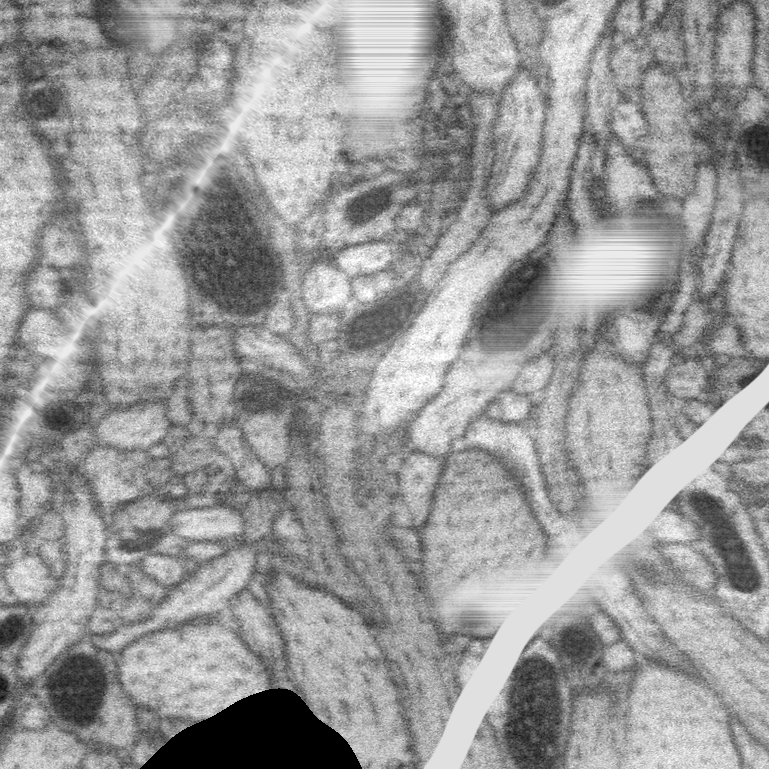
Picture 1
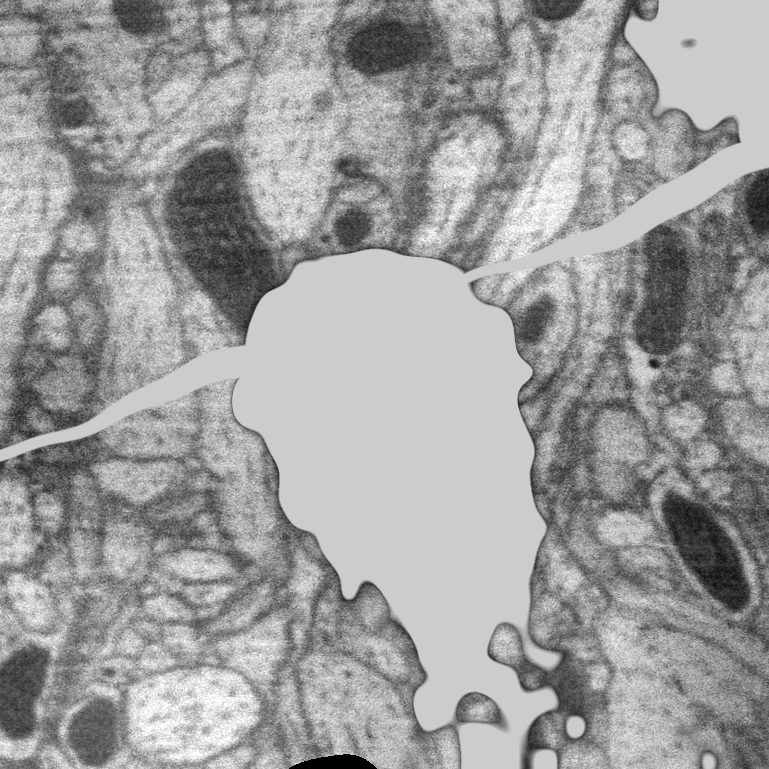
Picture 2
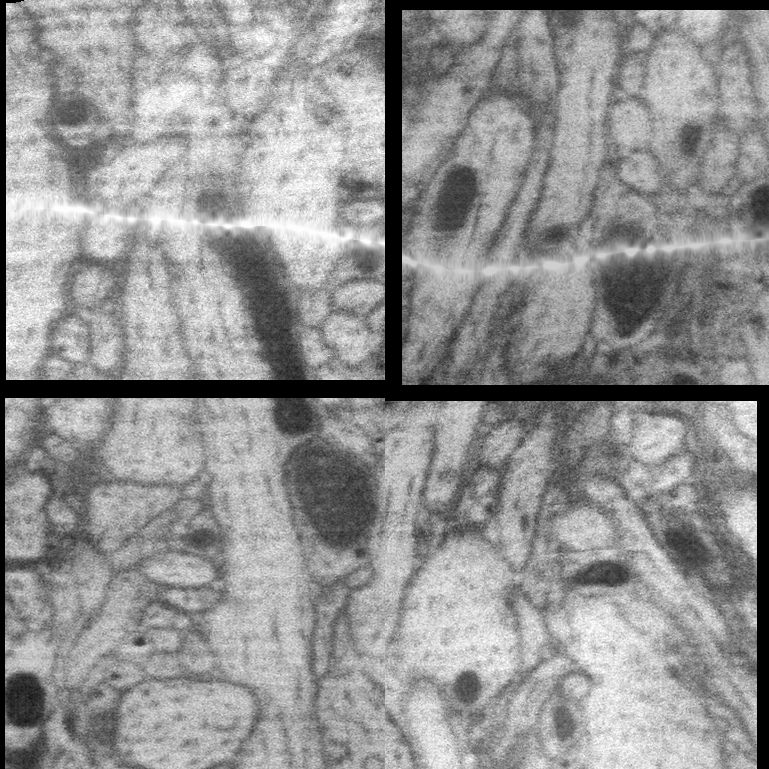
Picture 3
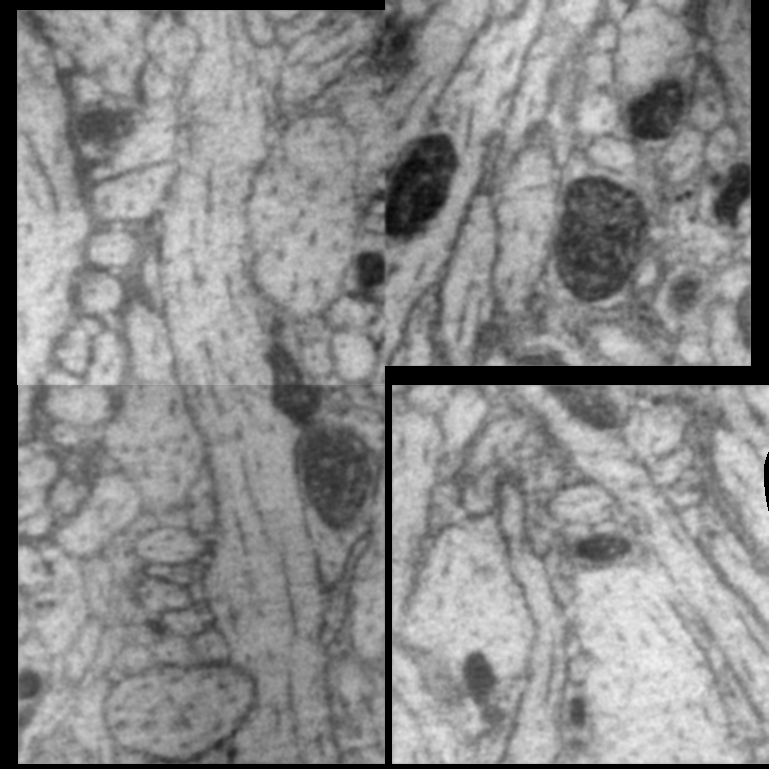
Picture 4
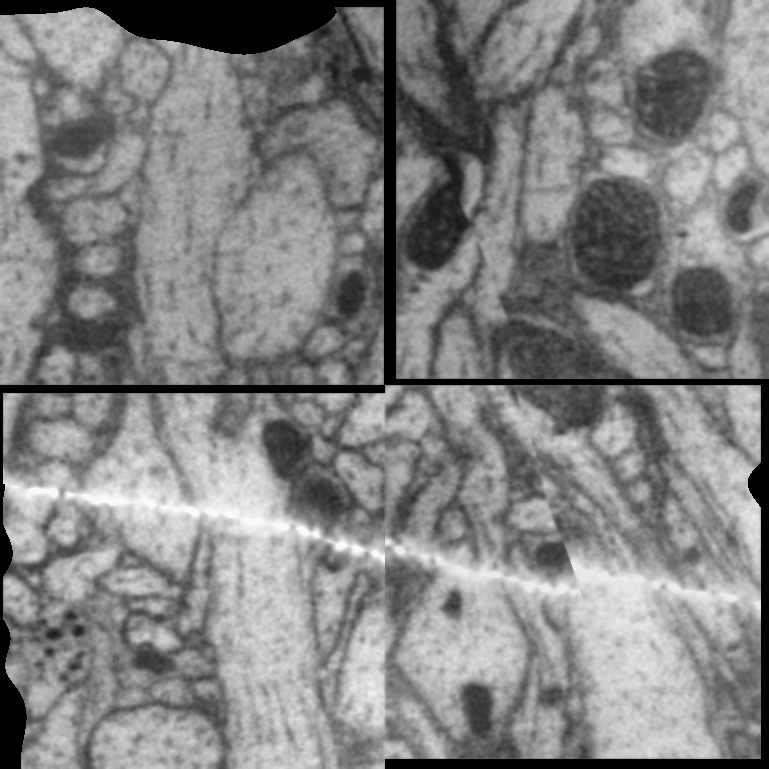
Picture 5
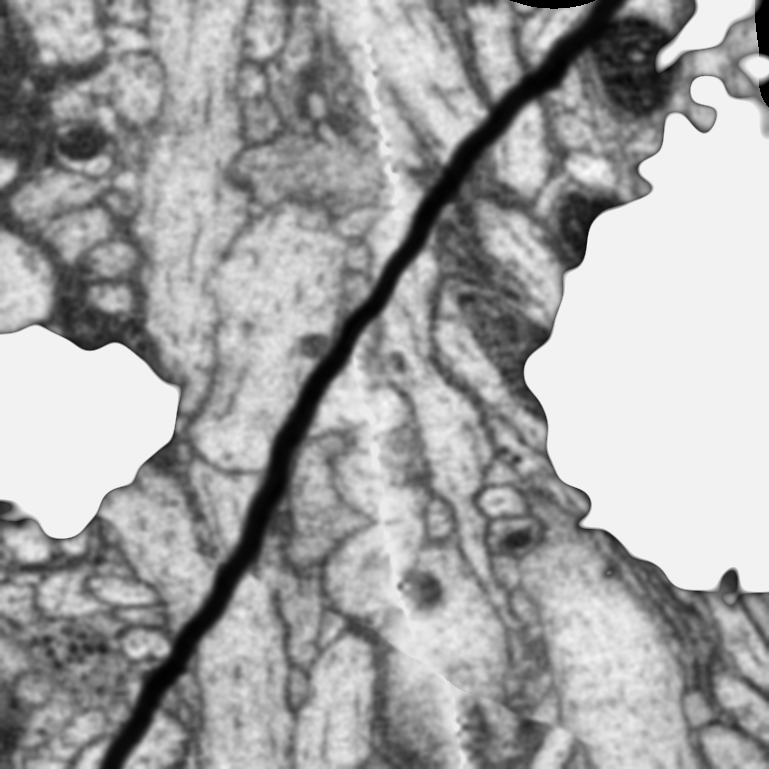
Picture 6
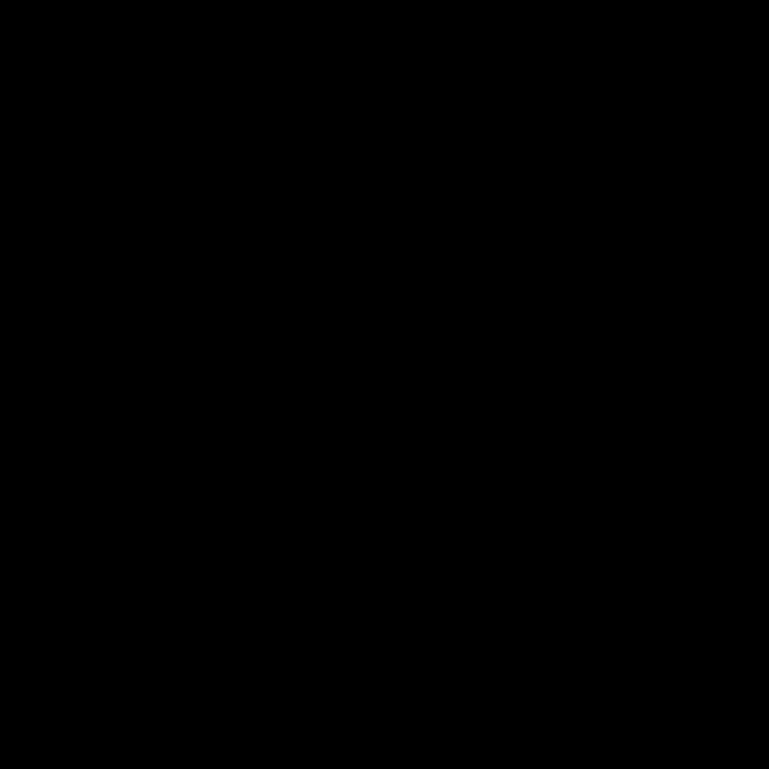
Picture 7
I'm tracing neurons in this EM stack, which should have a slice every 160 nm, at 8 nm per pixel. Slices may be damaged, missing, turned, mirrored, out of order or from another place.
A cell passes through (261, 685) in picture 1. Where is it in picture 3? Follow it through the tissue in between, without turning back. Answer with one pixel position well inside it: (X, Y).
(173, 728)

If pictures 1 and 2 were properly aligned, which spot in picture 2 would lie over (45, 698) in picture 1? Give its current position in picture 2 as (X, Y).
(64, 739)

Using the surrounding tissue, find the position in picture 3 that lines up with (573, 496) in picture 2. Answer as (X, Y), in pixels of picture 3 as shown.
(564, 500)

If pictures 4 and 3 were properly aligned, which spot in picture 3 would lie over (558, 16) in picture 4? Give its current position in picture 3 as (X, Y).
(585, 44)

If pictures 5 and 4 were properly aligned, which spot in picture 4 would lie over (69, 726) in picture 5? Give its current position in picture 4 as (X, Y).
(71, 698)

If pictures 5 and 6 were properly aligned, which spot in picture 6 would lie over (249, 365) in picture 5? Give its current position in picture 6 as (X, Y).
(264, 367)

